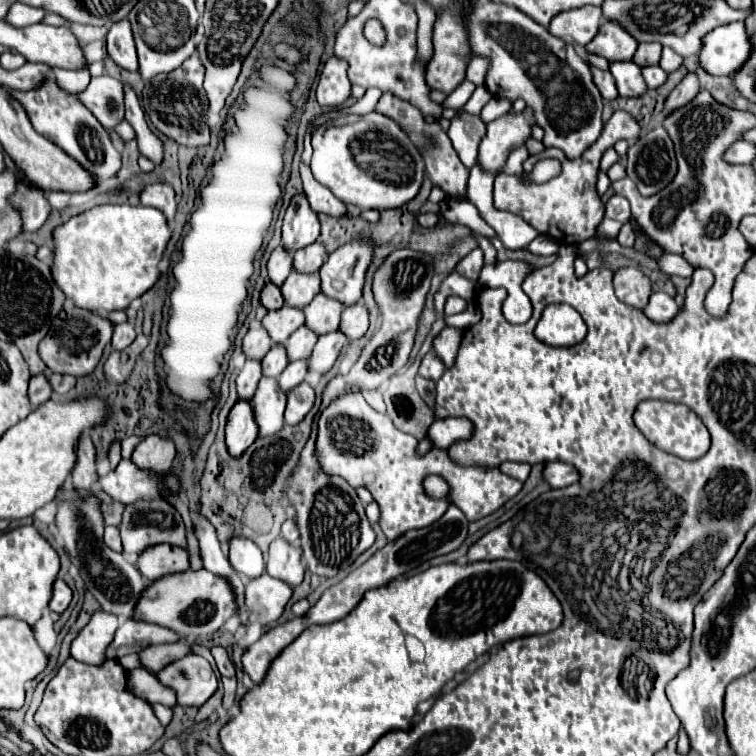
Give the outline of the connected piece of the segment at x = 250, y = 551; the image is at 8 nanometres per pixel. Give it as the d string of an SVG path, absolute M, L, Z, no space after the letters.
M233 539L229 545L229 561L235 571L247 577L259 577L265 571L265 559L261 549L249 539Z

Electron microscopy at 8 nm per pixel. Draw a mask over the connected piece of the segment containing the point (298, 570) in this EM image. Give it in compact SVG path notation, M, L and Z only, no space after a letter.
M283 537L275 539L269 547L267 559L267 573L277 577L291 587L297 587L303 581L303 565L301 565L301 547L293 547Z

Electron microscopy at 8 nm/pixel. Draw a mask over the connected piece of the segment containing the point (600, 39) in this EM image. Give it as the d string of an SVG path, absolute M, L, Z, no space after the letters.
M607 21L599 33L593 37L593 41L589 45L585 45L587 53L593 55L601 55L607 61L631 61L637 49L637 41L627 35L627 31L623 31L623 27L619 27L617 23Z

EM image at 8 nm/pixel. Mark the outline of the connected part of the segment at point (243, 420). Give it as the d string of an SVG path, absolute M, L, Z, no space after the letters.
M237 401L229 411L227 427L225 427L227 453L233 459L237 459L247 451L247 447L255 439L257 439L257 431L255 431L255 421L251 419L251 405Z

